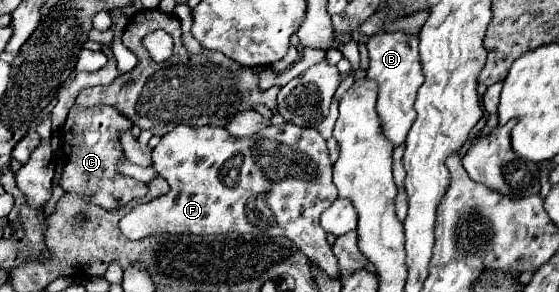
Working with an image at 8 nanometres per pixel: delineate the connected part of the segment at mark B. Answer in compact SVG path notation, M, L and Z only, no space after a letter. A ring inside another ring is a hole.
M377 33L367 43L369 49L369 69L367 79L377 83L377 113L381 121L381 133L385 133L387 141L393 143L393 147L399 147L405 143L405 137L417 117L415 113L415 95L417 89L423 83L421 73L421 61L419 61L419 37L417 35L405 35L405 33Z

